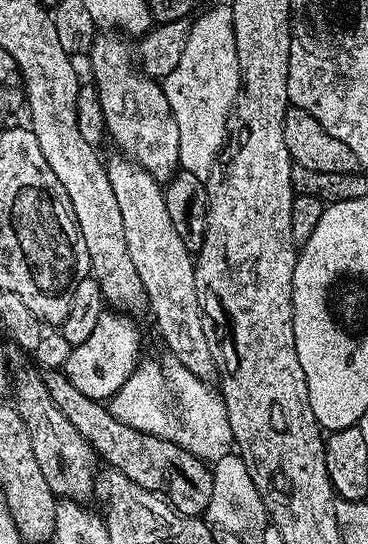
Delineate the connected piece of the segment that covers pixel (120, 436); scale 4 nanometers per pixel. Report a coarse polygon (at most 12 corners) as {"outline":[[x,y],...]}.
{"outline":[[63,369],[62,416],[123,477],[182,514],[213,505],[213,471],[169,438],[124,424]]}

